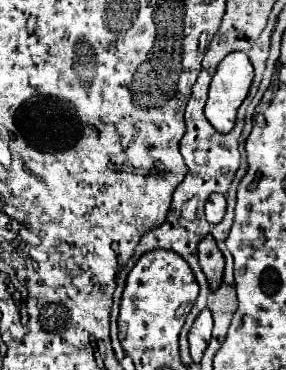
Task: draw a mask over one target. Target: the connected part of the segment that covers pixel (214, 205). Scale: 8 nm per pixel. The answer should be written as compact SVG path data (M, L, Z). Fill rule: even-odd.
M212 194L206 202L206 220L210 224L218 224L226 212L226 198L224 194Z

